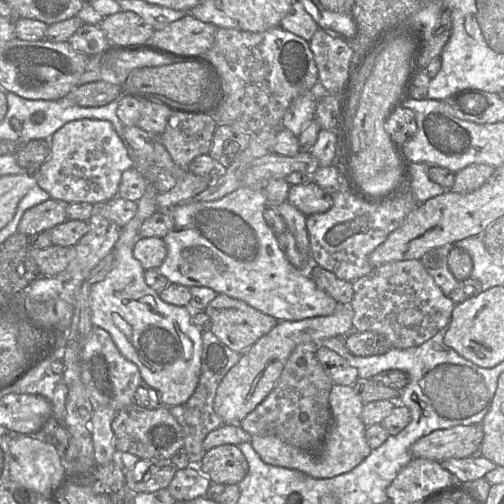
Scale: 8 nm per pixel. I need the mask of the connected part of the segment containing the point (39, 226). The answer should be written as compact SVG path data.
M48 199L30 209L23 214L18 232L32 237L45 230L51 230L55 226L67 221L66 208L68 203Z

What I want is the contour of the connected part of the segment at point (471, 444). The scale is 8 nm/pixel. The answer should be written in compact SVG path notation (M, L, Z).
M482 425L456 426L420 438L412 445L411 452L413 458L437 462L464 459L479 454L482 441Z

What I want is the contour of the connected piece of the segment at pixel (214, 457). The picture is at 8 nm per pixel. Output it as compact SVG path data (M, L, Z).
M224 444L204 453L197 465L212 483L231 485L242 481L248 472L248 463L236 445Z

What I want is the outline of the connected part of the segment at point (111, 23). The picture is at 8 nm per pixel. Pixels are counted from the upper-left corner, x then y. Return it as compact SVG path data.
M123 10L103 17L98 26L113 47L146 45L155 31L136 13Z

